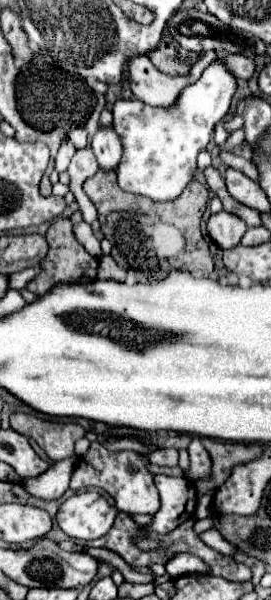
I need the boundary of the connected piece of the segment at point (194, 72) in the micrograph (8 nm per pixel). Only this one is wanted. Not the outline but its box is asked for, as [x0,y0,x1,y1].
[127,52,215,108]

